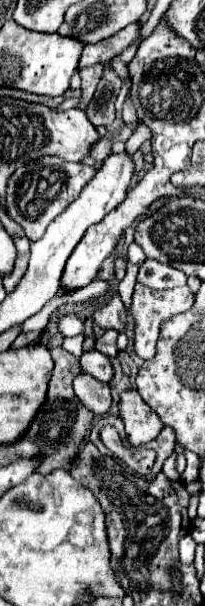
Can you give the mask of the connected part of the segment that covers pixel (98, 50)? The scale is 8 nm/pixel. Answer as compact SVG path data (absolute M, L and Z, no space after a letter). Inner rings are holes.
M134 23L134 25L124 27L116 35L100 41L100 43L84 45L84 51L82 51L82 57L78 63L78 71L84 67L90 67L90 65L96 65L96 63L110 61L116 53L122 53L136 39L136 35L138 35L138 25Z

